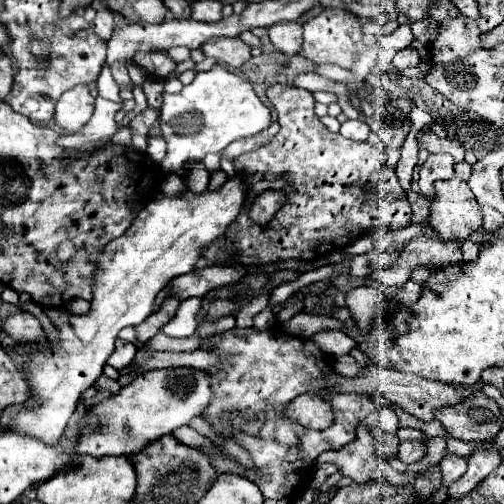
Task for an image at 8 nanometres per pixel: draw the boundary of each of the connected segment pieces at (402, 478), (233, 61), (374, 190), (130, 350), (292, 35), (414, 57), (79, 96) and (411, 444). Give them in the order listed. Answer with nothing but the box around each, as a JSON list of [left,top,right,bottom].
[[317,427,421,485],[201,37,251,69],[203,83,411,265],[107,339,137,369],[269,21,303,55],[393,47,419,69],[55,85,95,133],[397,441,425,465]]

